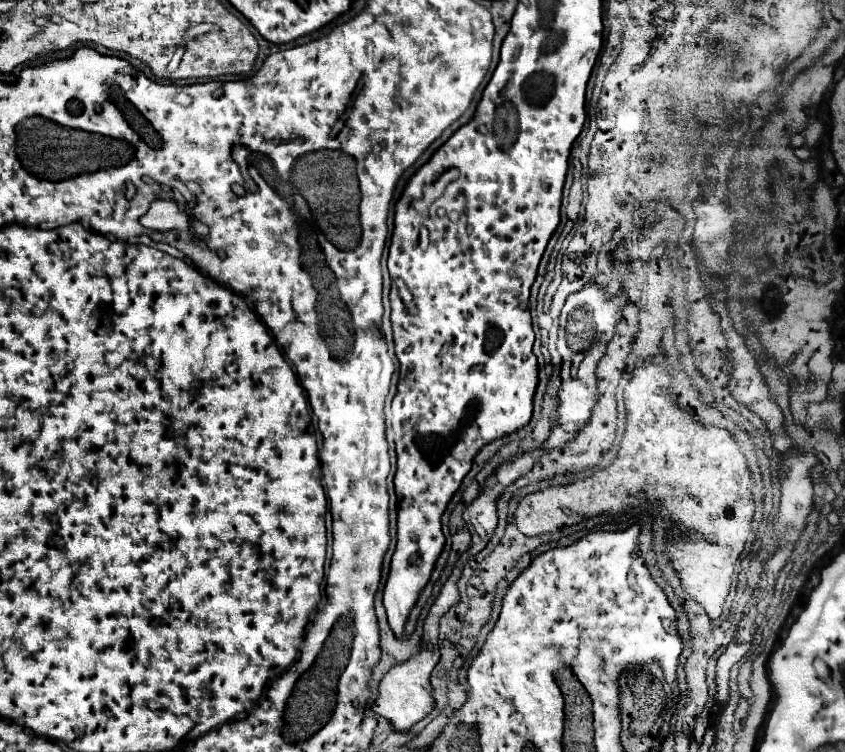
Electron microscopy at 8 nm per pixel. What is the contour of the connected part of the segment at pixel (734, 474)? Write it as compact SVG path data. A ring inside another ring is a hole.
M656 356L654 362L636 364L632 374L634 378L624 390L628 424L616 462L604 470L596 470L586 480L578 480L568 486L546 488L542 492L524 496L516 508L516 526L526 536L540 536L540 534L556 532L558 528L564 526L580 524L584 518L592 518L598 514L620 514L626 508L640 506L646 502L660 504L666 510L666 514L678 518L678 522L683 526L682 530L676 534L668 534L666 538L666 552L670 566L678 574L682 590L700 606L704 606L706 614L712 620L716 620L722 614L722 604L726 600L732 582L734 562L744 550L750 532L750 522L754 516L754 502L750 494L750 472L746 468L746 458L738 450L736 440L730 438L726 430L714 426L702 426L694 422L688 412L684 412L682 408L678 408L676 402L672 402L668 394L670 378L668 372L664 370L662 356Z

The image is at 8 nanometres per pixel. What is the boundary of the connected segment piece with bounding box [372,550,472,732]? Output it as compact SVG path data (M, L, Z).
M468 550L464 556L460 556L460 562L456 564L452 576L448 578L448 582L444 584L444 588L440 590L440 596L438 600L434 602L430 614L428 614L428 620L426 620L426 630L424 630L424 636L422 636L422 652L416 654L414 658L410 658L408 662L400 664L400 666L394 666L390 668L390 672L382 678L380 682L380 696L376 698L376 702L372 704L372 712L388 718L392 722L392 726L398 730L398 732L408 732L416 722L420 722L424 716L428 716L436 702L432 698L432 684L430 684L430 674L434 670L434 666L438 664L440 660L440 652L438 652L438 632L440 632L440 618L454 606L460 602L460 592L458 592L458 578L460 578L460 572L464 568L464 564L468 562L468 558L472 556L472 550Z

